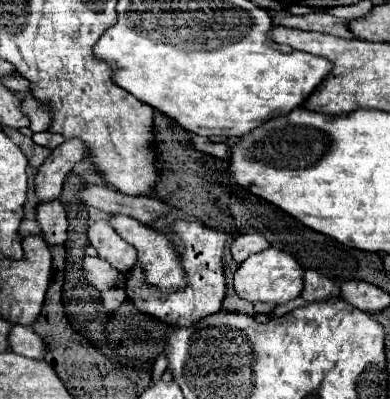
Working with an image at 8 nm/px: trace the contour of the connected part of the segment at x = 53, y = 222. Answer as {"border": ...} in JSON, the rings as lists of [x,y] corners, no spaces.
{"border":[[[59,200],[37,206],[37,222],[49,246],[59,246],[67,240],[67,216]]]}

